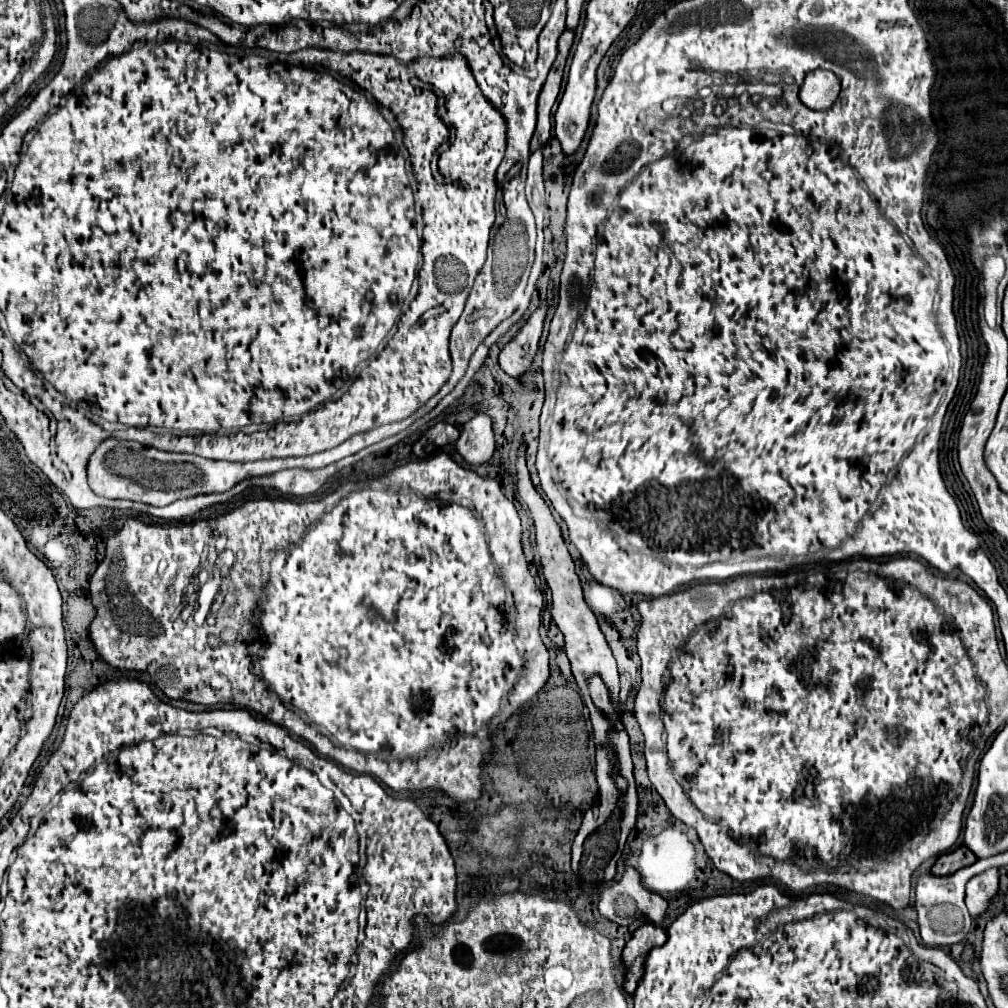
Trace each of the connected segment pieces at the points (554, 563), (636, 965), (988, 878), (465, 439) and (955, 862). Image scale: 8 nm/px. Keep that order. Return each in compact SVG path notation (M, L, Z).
M520 442L518 446L518 458L516 458L516 486L518 486L518 496L522 498L524 504L528 504L528 510L532 514L532 520L536 522L536 550L538 550L538 556L540 556L540 564L542 564L542 574L546 578L546 584L548 588L552 590L552 618L554 622L558 624L558 628L562 630L564 638L566 638L566 656L570 658L572 662L572 674L576 676L576 682L580 686L580 692L584 696L584 702L590 710L590 722L594 726L594 738L596 738L596 744L600 742L606 742L606 732L608 728L612 726L600 710L594 708L590 696L588 696L588 686L586 686L586 678L592 676L592 674L600 674L602 680L606 682L606 686L610 688L610 696L614 702L618 702L618 692L620 692L620 682L618 682L618 668L616 668L616 660L612 656L612 650L608 648L606 644L606 638L604 634L600 632L600 626L596 622L596 616L594 612L586 606L584 602L584 596L582 596L582 588L580 588L580 580L578 580L578 574L574 570L574 562L566 550L566 544L562 540L562 534L560 534L560 528L558 524L554 522L552 518L552 512L550 508L546 506L546 502L538 496L536 488L532 486L530 482L530 474L528 474L528 468L526 468L526 444Z
M642 924L632 934L630 942L626 944L626 948L622 952L624 964L628 968L628 976L626 976L626 982L624 982L626 992L634 994L634 990L636 990L636 986L638 986L642 974L644 974L644 964L646 964L650 950L656 948L656 946L662 946L666 940L668 940L666 930L660 928L660 926L654 926L654 924Z
M990 868L974 876L966 884L966 906L972 916L978 916L986 910L990 898L998 892L998 868Z
M478 412L472 420L468 420L462 426L460 438L456 440L456 450L468 464L476 466L488 462L494 454L494 448L496 442L494 442L492 420L488 414Z
M958 846L952 852L938 856L936 864L932 866L932 874L936 874L936 876L944 874L946 876L946 874L952 874L952 872L964 868L964 866L974 864L974 862L976 862L976 854L966 846Z

